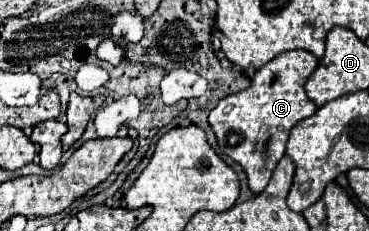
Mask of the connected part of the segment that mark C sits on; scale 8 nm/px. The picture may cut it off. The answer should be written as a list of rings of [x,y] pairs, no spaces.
[[[303,49],[283,53],[255,73],[249,89],[221,99],[209,115],[209,123],[217,135],[221,151],[245,169],[249,189],[255,195],[259,195],[267,187],[273,169],[285,155],[289,131],[299,121],[311,117],[317,111],[317,105],[307,97],[303,89],[307,77],[315,71],[317,63],[319,61]]]

